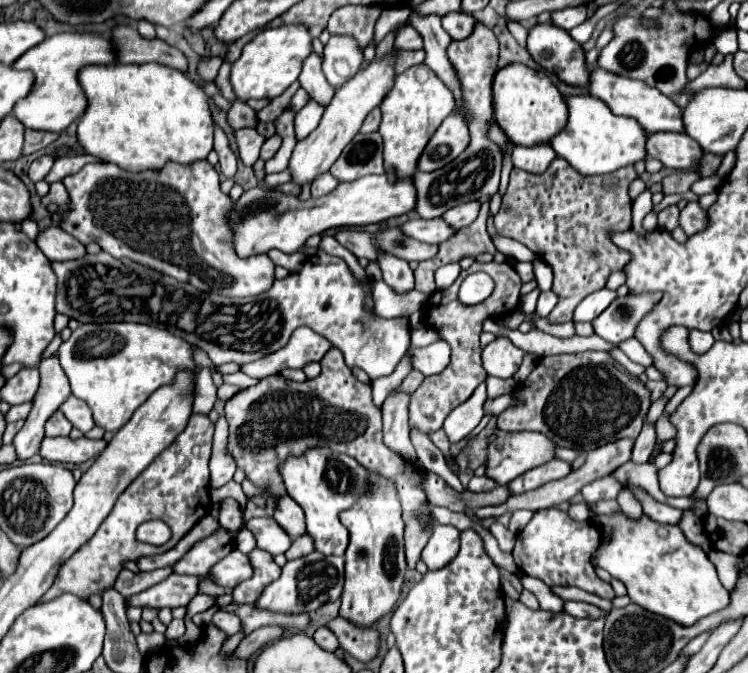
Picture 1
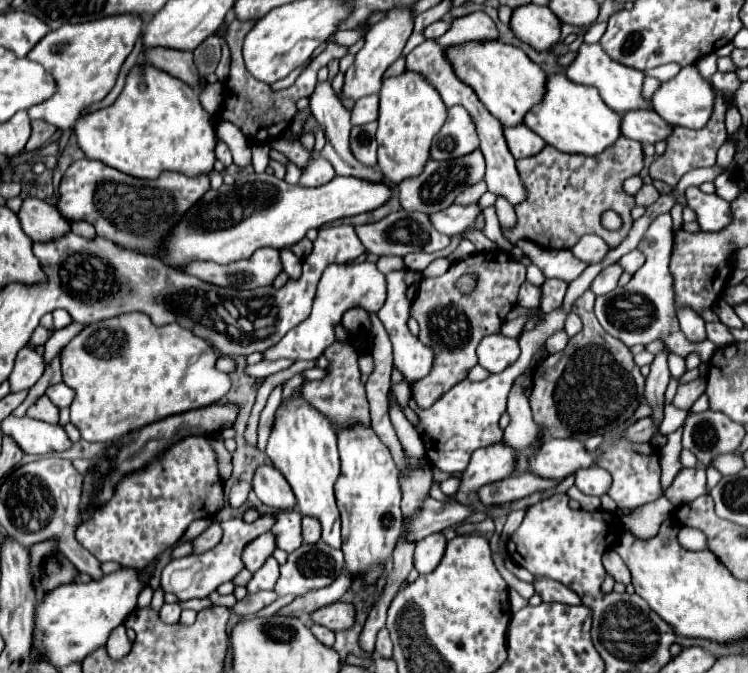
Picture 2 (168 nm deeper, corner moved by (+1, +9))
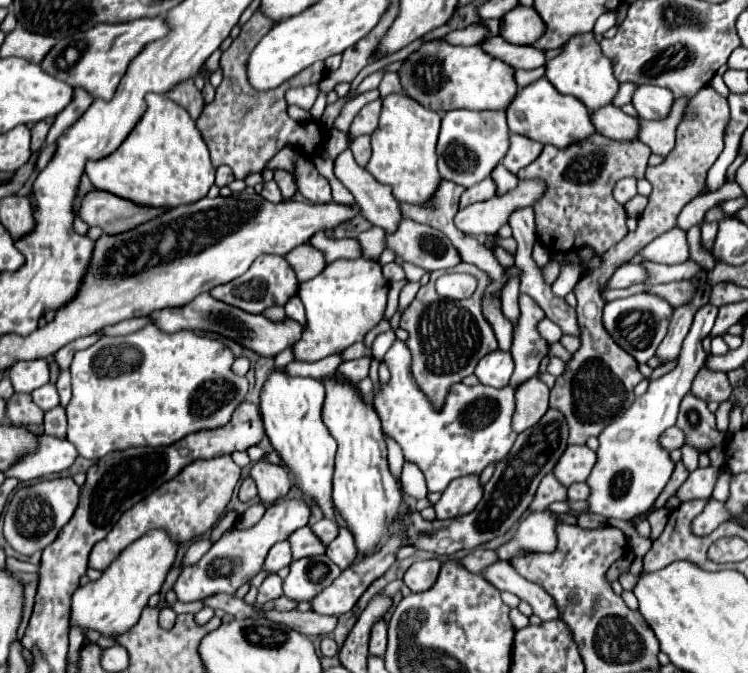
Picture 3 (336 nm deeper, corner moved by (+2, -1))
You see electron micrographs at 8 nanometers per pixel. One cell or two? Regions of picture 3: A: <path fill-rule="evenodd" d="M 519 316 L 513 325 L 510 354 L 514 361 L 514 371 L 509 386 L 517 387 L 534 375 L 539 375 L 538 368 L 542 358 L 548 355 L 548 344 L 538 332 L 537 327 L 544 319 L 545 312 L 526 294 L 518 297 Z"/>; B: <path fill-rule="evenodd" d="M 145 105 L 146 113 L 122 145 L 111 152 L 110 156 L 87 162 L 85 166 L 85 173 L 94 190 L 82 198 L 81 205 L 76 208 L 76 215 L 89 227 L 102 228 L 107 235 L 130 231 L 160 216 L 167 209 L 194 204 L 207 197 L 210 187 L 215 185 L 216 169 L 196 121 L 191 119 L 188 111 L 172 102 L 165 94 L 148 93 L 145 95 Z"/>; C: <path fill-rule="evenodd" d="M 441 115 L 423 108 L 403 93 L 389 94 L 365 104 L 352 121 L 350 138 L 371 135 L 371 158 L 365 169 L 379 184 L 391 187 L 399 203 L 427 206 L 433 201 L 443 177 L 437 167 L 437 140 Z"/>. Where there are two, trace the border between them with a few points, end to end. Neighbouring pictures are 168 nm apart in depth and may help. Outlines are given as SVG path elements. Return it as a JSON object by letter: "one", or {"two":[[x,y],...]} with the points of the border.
{"A":"one","B":{"two":[[94,189],[114,193],[123,199],[143,206],[158,207],[164,210]]},"C":{"two":[[382,99],[378,124],[371,134]]}}

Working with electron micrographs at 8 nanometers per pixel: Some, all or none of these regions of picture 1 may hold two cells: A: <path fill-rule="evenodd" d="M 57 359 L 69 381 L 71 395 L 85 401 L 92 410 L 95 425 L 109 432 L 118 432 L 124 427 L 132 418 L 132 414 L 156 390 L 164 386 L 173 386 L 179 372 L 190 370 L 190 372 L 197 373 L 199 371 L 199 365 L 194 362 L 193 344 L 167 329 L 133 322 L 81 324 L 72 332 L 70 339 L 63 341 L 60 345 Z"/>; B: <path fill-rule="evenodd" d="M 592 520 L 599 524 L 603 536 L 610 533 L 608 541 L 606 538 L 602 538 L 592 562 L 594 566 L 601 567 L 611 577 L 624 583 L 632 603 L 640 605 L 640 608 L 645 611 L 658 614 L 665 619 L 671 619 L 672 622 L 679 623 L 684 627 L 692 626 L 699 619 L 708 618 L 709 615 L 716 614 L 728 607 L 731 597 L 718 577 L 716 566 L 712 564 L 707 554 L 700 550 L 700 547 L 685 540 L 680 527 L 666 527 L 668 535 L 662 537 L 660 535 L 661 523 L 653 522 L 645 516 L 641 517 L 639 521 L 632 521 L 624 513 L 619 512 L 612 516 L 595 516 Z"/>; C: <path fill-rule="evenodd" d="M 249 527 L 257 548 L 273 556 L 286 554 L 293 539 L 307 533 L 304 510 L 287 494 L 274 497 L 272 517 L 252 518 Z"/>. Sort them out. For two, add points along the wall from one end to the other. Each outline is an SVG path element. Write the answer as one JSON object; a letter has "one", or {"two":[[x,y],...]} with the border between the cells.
{"A":"one","B":"one","C":{"two":[[271,517],[283,528],[292,539]]}}

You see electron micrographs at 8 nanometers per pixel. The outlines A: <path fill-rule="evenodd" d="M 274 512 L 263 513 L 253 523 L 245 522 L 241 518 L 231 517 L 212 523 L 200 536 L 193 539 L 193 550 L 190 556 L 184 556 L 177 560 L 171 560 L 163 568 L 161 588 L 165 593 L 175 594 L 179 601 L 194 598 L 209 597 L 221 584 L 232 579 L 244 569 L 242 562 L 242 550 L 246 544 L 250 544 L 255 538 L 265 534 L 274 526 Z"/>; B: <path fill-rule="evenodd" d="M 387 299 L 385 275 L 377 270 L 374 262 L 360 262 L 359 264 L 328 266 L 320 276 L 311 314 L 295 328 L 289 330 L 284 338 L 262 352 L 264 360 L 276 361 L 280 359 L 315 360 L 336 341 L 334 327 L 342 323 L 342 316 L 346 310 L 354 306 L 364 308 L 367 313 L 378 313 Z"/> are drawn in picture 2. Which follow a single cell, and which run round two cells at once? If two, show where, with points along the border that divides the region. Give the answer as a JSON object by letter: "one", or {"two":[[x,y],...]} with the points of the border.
{"A":{"two":[[219,522],[222,529],[220,540],[211,549],[203,553],[192,554]]},"B":"one"}

